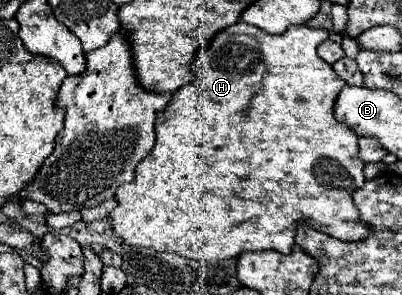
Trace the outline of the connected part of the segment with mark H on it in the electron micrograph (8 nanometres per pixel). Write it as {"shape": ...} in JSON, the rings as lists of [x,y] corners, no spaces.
{"shape":[[[236,22],[234,26],[228,26],[226,30],[216,34],[212,44],[198,54],[198,62],[200,62],[198,78],[192,84],[180,88],[174,94],[174,100],[166,106],[166,110],[156,118],[156,144],[150,150],[150,154],[138,162],[134,180],[118,188],[116,192],[118,206],[110,214],[114,222],[112,224],[114,232],[130,246],[144,246],[156,252],[174,252],[182,258],[190,258],[196,262],[218,262],[218,260],[238,258],[242,252],[248,252],[248,250],[252,252],[276,250],[280,254],[290,254],[294,246],[294,236],[298,230],[292,226],[304,224],[304,222],[310,222],[314,226],[326,226],[320,230],[342,242],[364,240],[370,234],[370,228],[360,218],[360,212],[352,200],[352,194],[364,186],[364,174],[362,174],[364,162],[358,156],[358,134],[334,118],[334,102],[340,90],[346,86],[346,82],[332,70],[330,64],[320,60],[316,54],[318,44],[324,42],[326,38],[328,38],[326,30],[314,30],[304,24],[288,28],[284,34],[270,36],[268,32],[262,32],[260,28],[254,28],[252,24]]]}

